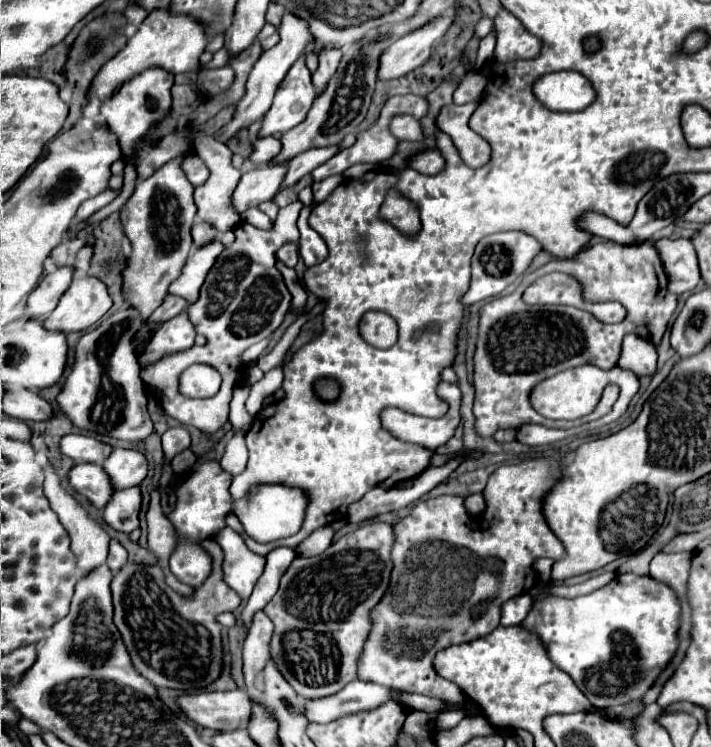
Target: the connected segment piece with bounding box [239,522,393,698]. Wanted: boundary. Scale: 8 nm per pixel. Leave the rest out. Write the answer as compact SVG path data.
M375 522L341 536L321 556L303 558L291 548L275 548L269 552L265 570L241 610L239 620L245 630L249 630L253 614L259 610L273 620L271 656L275 656L279 672L299 696L323 698L339 692L357 678L357 658L371 628L369 612L389 586L389 572L393 568L389 558L391 544L391 526Z

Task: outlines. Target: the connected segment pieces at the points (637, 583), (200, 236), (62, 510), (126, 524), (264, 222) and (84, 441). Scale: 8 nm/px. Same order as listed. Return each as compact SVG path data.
M621 574L607 586L573 600L541 598L521 628L539 636L549 660L573 678L595 708L609 708L639 700L651 688L677 648L679 612L675 592L663 582L651 576Z
M195 222L193 230L191 230L191 236L193 236L193 242L197 246L201 246L201 244L207 244L211 240L216 240L218 232L207 223Z
M47 466L45 470L45 496L53 508L53 512L57 514L57 518L61 520L63 528L69 532L71 538L71 548L77 560L77 568L79 568L79 578L83 578L85 574L93 572L97 566L103 566L107 556L109 556L109 536L103 528L101 522L95 522L87 516L87 512L79 506L79 502L75 498L71 498L59 484L59 478L55 474L55 470L51 466Z
M139 486L119 490L111 496L107 506L103 508L103 522L113 530L131 534L139 528L139 508L141 508L141 492Z
M251 208L251 210L247 210L245 214L241 214L241 218L243 218L245 222L253 224L253 226L259 226L261 230L265 230L265 228L273 228L269 216L263 214L259 208Z
M67 434L59 440L59 448L65 456L69 456L75 462L91 462L101 464L109 454L111 448L93 436L83 434Z

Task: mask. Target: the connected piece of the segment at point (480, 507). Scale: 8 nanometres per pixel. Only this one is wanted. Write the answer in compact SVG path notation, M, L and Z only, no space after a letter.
M482 493L472 494L465 500L465 507L469 514L481 514L485 508L485 499Z

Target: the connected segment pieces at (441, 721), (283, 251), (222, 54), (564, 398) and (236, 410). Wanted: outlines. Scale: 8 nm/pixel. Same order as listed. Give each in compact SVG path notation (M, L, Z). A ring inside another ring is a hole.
M449 710L441 712L436 719L436 728L453 728L455 724L459 724L465 718L463 710Z
M283 244L283 246L279 248L279 252L277 252L277 258L279 258L285 266L293 268L293 266L297 264L297 260L299 260L297 244Z
M223 48L217 51L213 59L207 65L200 65L200 69L213 69L213 68L220 68L226 66L228 62L228 51Z
M589 364L585 366L577 366L577 368L571 368L571 370L565 370L565 372L559 372L555 374L553 378L547 378L543 380L541 384L537 384L533 388L533 392L529 394L529 400L531 400L531 406L545 418L553 418L553 420L575 420L575 418L581 418L581 416L587 416L589 412L593 412L593 408L597 406L599 398L601 398L601 392L607 384L617 384L621 388L621 394L619 394L619 408L613 408L609 412L609 424L615 422L629 406L631 398L637 394L639 390L639 380L637 376L633 376L631 372L627 370L621 370L621 368L611 368L609 372L601 370L601 368L593 368Z
M243 380L241 384L237 384L237 388L233 392L233 398L231 398L231 414L229 414L229 420L231 420L231 424L237 430L245 430L249 426L249 422L251 422L251 416L245 410L247 396L249 396L249 384Z

